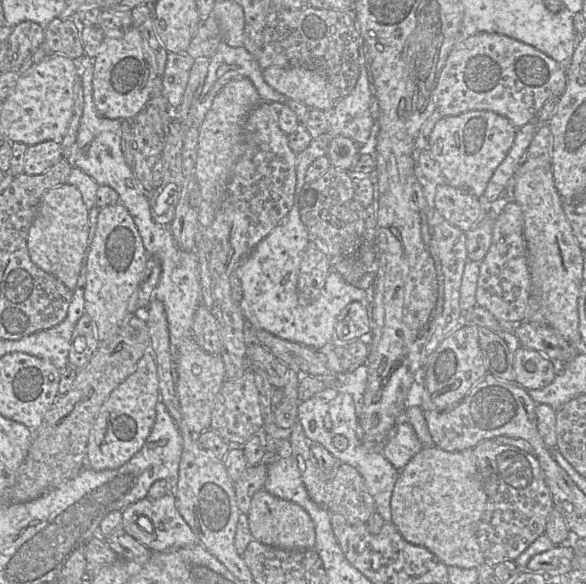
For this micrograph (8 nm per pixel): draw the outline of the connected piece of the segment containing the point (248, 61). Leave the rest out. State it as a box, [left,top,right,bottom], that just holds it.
[191,41,288,128]

